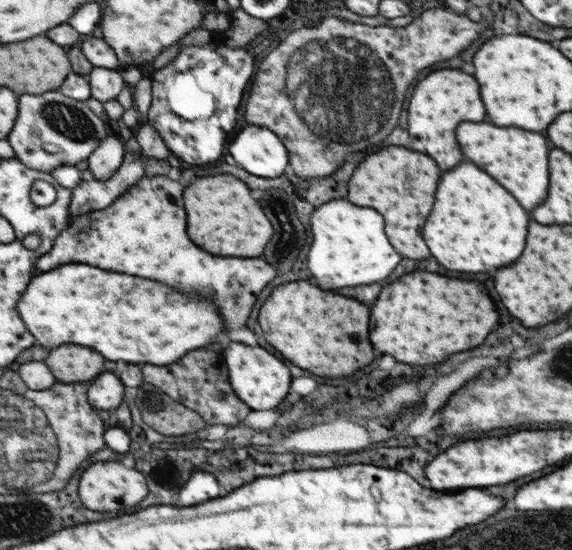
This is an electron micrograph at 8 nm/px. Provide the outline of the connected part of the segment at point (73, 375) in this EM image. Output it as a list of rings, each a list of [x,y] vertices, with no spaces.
[[[60,345],[60,349],[50,351],[46,365],[58,381],[80,383],[104,371],[104,357],[80,345]]]

